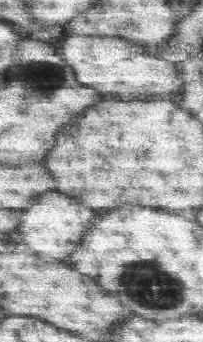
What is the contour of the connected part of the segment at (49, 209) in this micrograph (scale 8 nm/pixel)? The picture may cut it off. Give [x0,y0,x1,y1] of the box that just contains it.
[19,193,98,259]

